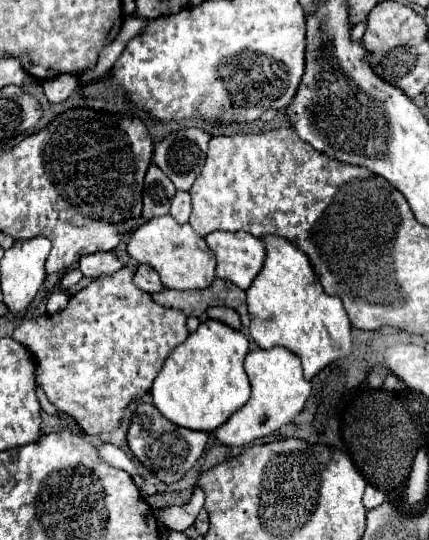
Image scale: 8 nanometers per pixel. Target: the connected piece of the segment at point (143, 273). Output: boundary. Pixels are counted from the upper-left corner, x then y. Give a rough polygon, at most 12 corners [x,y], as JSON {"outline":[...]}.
{"outline":[[140,264],[136,284],[144,292],[164,290],[160,276],[148,264]]}

